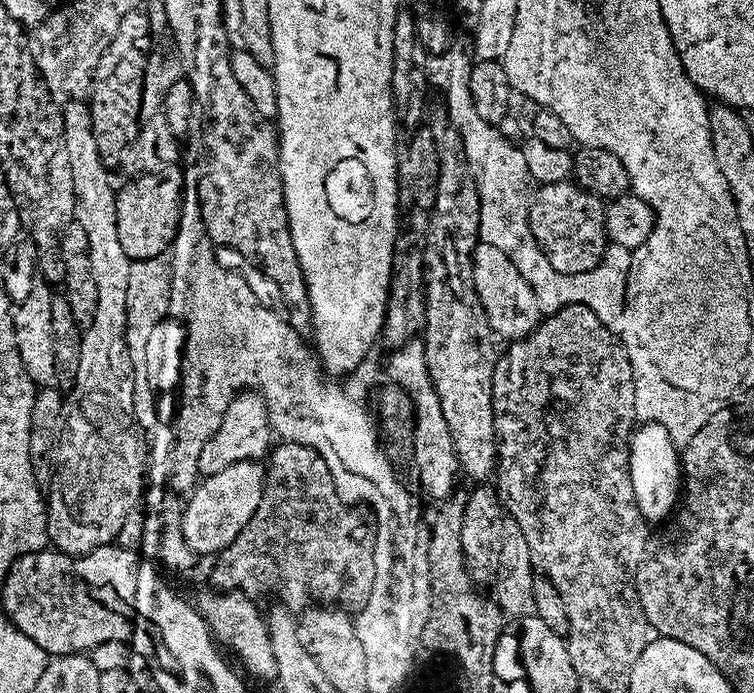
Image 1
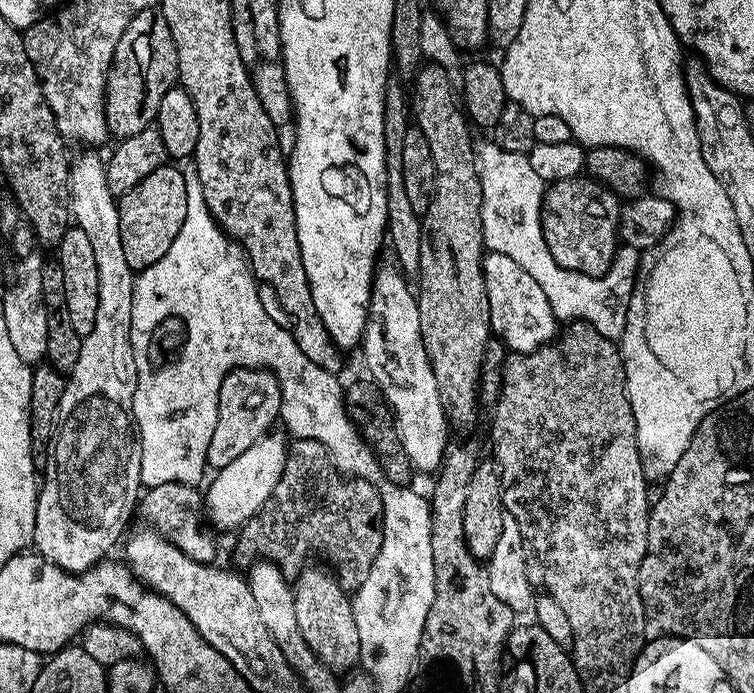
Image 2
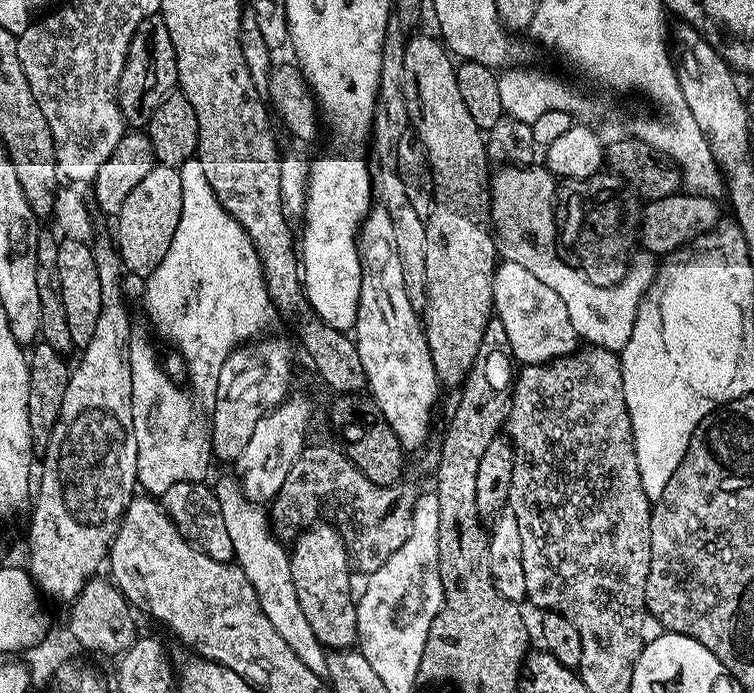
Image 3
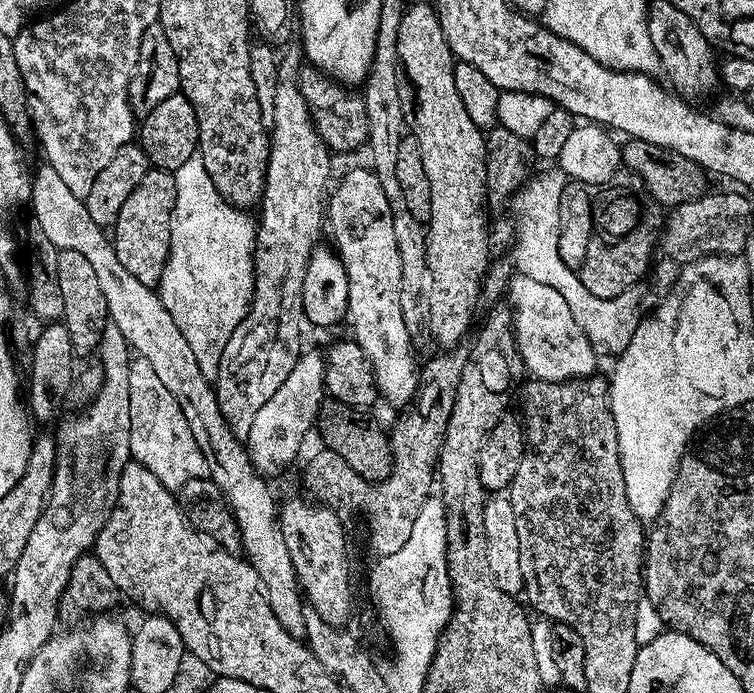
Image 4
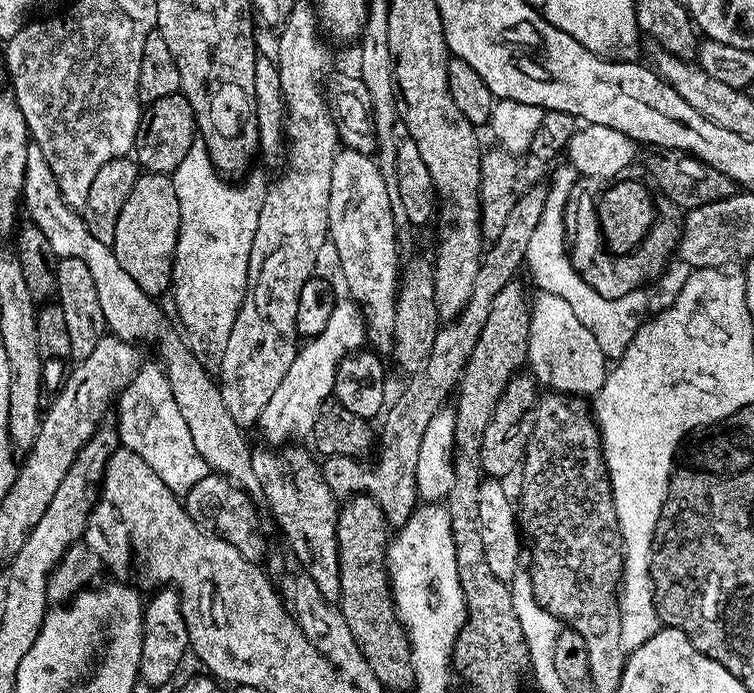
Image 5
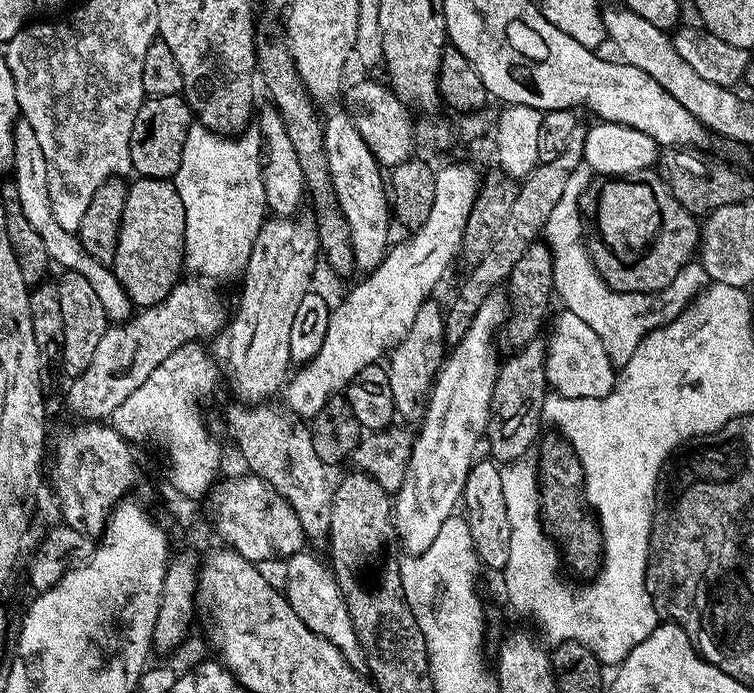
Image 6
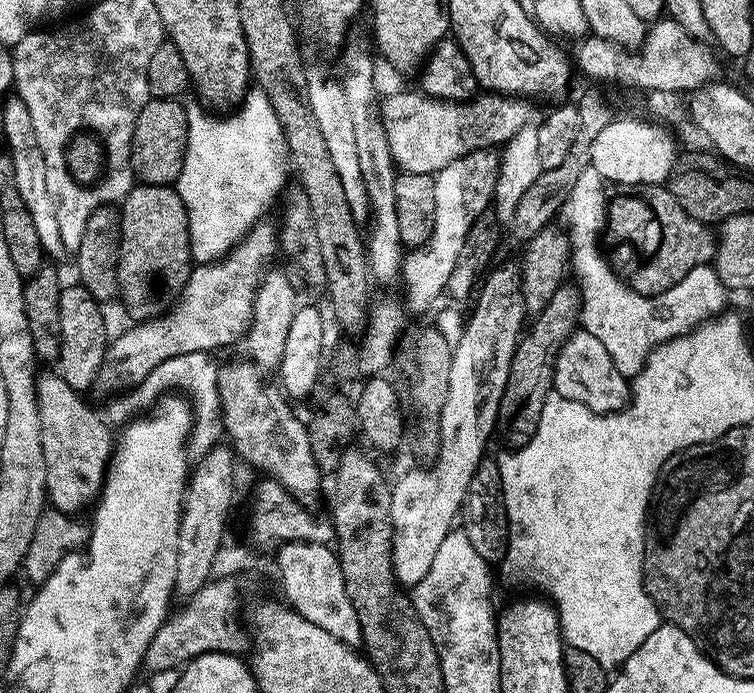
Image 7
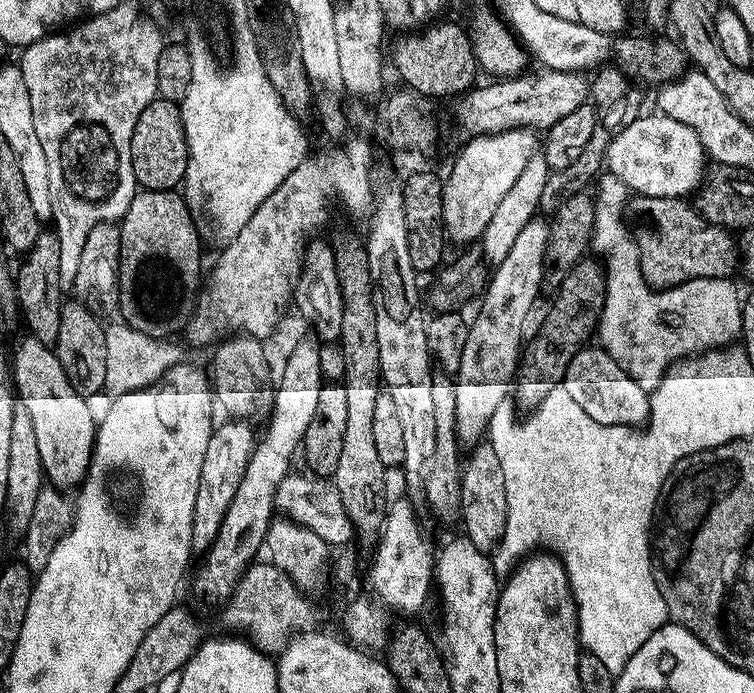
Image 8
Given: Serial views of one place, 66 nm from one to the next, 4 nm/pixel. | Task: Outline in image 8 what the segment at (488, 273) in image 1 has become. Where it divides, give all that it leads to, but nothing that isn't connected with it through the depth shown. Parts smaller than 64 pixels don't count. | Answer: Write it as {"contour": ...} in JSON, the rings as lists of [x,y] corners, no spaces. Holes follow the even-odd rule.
{"contour":[[[584,346],[572,355],[568,367],[564,369],[562,386],[566,394],[570,394],[570,398],[574,398],[574,402],[578,402],[578,406],[586,410],[586,414],[590,414],[590,418],[594,418],[594,422],[602,426],[636,428],[648,423],[649,393],[638,381],[630,378],[630,374],[626,374],[626,370],[622,370],[622,366],[618,366],[614,358],[610,358],[610,354],[599,346]]]}

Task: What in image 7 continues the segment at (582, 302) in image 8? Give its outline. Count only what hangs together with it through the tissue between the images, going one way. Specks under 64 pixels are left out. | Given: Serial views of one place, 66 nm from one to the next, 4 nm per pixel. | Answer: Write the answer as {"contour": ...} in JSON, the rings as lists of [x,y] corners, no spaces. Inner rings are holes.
{"contour":[[[565,282],[550,298],[542,311],[535,313],[536,320],[516,341],[516,349],[510,362],[510,374],[506,378],[500,409],[496,415],[496,432],[509,440],[509,445],[519,446],[527,442],[536,432],[542,418],[542,406],[548,393],[553,391],[552,369],[556,366],[556,355],[564,341],[577,331],[580,320],[580,289],[575,283]]]}

